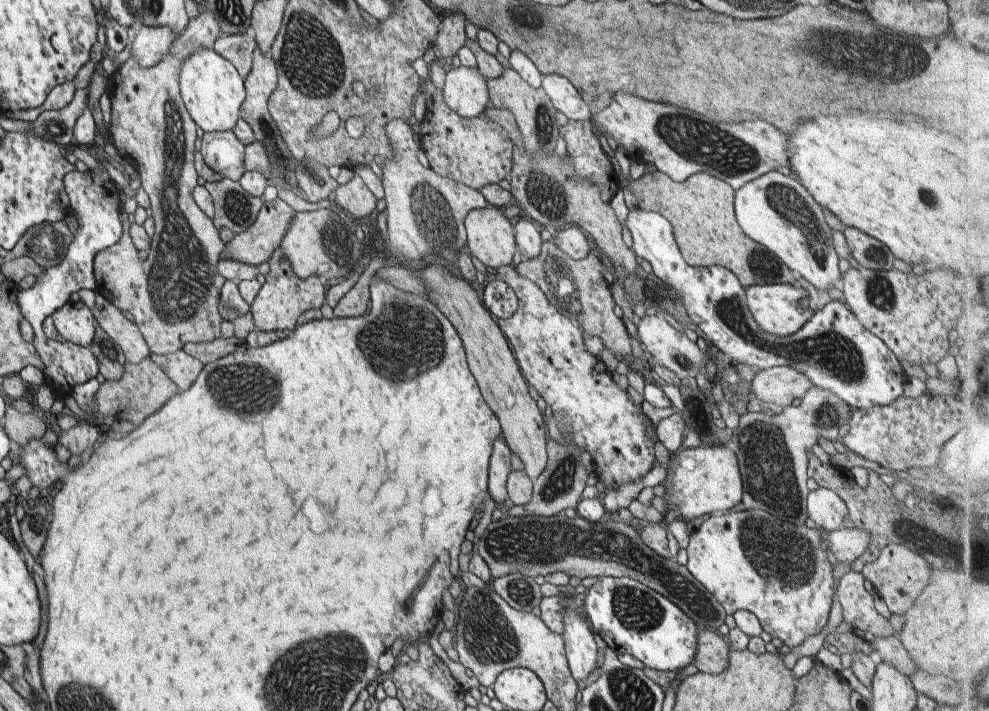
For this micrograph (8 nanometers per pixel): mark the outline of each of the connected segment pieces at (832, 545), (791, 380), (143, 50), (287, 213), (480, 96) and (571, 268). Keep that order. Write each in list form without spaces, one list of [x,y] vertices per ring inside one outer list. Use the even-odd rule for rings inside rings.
[[[842,526],[825,536],[824,546],[832,550],[832,555],[838,562],[853,563],[867,552],[871,545],[871,536],[861,528]]]
[[[786,365],[761,369],[750,382],[752,398],[758,398],[762,405],[770,402],[782,408],[797,403],[814,388],[813,382],[803,372]]]
[[[139,25],[132,44],[132,57],[136,57],[142,66],[157,65],[170,51],[174,41],[179,37],[172,27],[149,27]]]
[[[279,197],[271,201],[265,201],[260,212],[257,214],[255,223],[247,230],[234,235],[232,241],[225,245],[221,260],[226,257],[249,264],[259,265],[269,262],[269,258],[278,248],[292,224],[296,212]]]
[[[460,65],[446,73],[445,103],[462,118],[471,119],[490,106],[487,79],[477,67]]]
[[[550,240],[541,244],[539,255],[531,259],[524,258],[516,270],[523,277],[534,281],[556,310],[567,315],[572,322],[578,323],[586,337],[599,336],[604,341],[604,346],[621,358],[632,352],[632,337],[626,331],[622,318],[613,311],[615,300],[609,284],[602,276],[602,269],[607,266],[606,260],[599,259],[593,253],[588,253],[581,261],[571,259]]]

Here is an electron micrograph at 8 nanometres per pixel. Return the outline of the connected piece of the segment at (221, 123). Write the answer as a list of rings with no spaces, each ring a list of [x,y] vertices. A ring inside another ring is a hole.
[[[202,49],[183,62],[179,76],[181,99],[192,120],[205,133],[232,131],[240,116],[246,98],[245,79],[236,67],[215,50]]]

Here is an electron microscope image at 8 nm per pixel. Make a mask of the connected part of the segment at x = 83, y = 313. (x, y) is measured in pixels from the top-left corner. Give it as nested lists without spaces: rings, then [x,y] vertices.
[[[77,299],[74,302],[67,302],[56,309],[51,317],[62,338],[90,348],[97,322],[95,315],[82,301]]]

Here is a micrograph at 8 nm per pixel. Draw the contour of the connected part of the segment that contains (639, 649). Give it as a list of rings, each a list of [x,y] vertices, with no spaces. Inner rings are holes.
[[[599,577],[588,590],[582,607],[591,628],[606,642],[608,649],[614,649],[618,654],[632,654],[655,671],[680,671],[688,664],[692,664],[697,645],[699,626],[679,606],[670,602],[668,598],[656,592],[653,588],[630,577]]]

